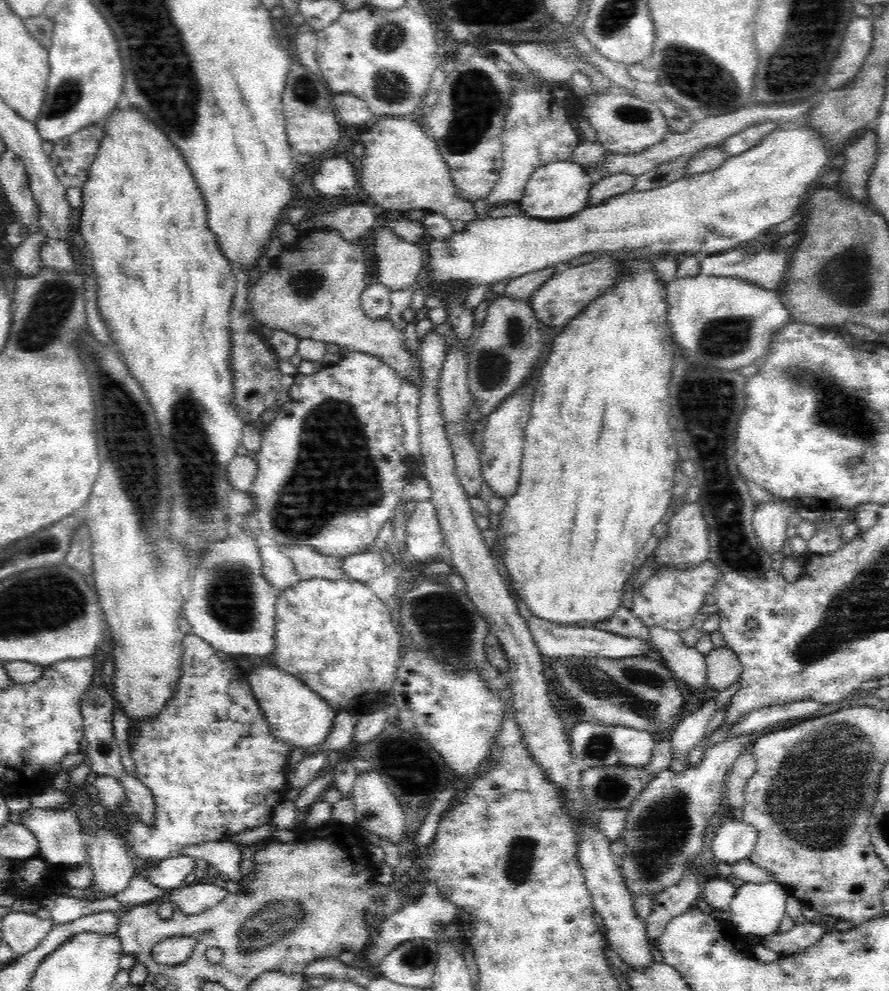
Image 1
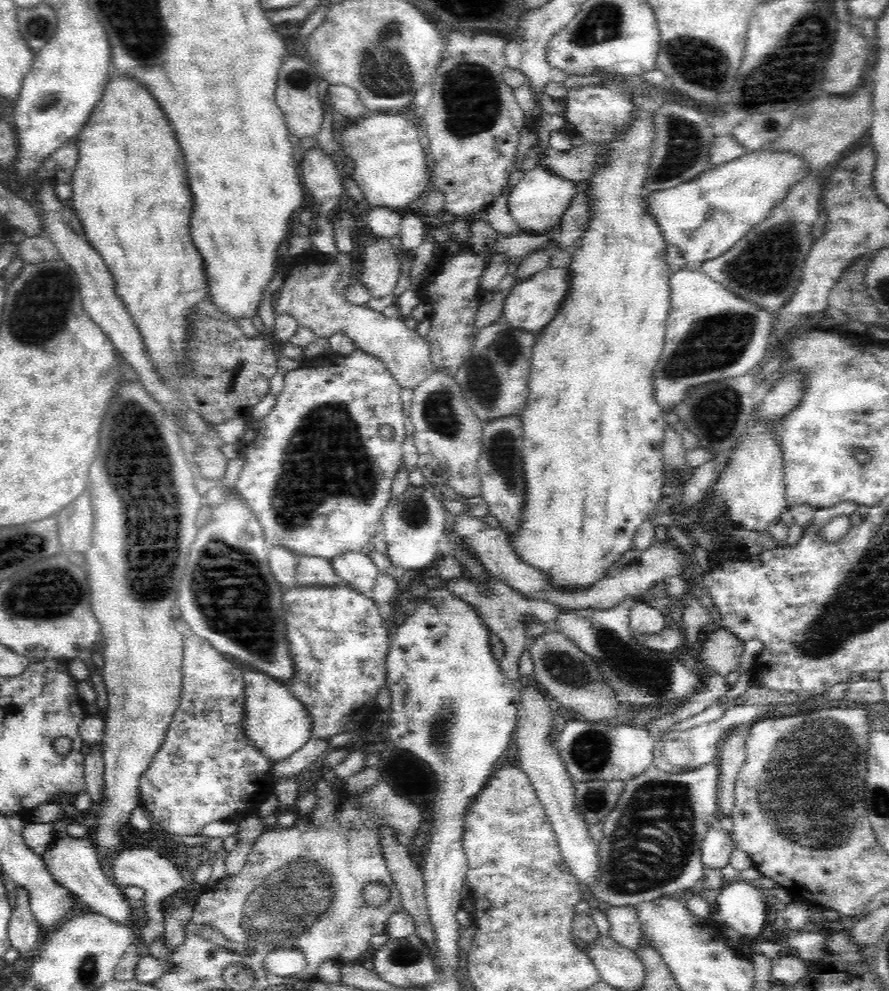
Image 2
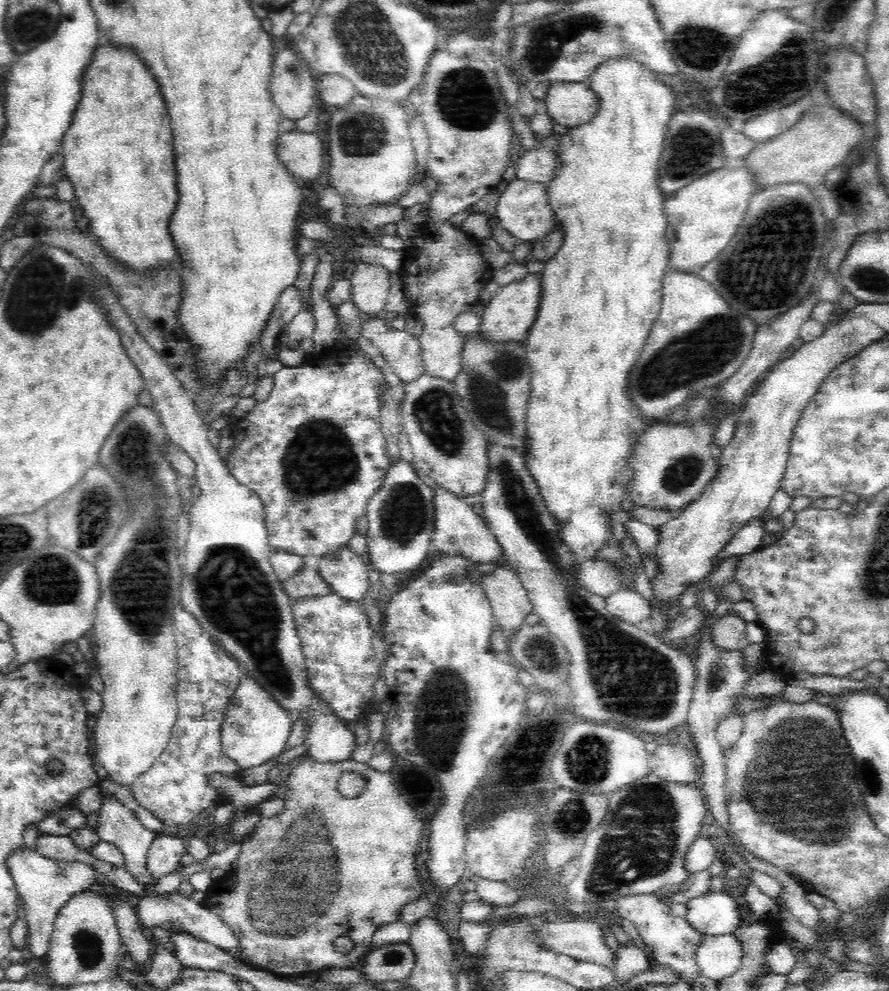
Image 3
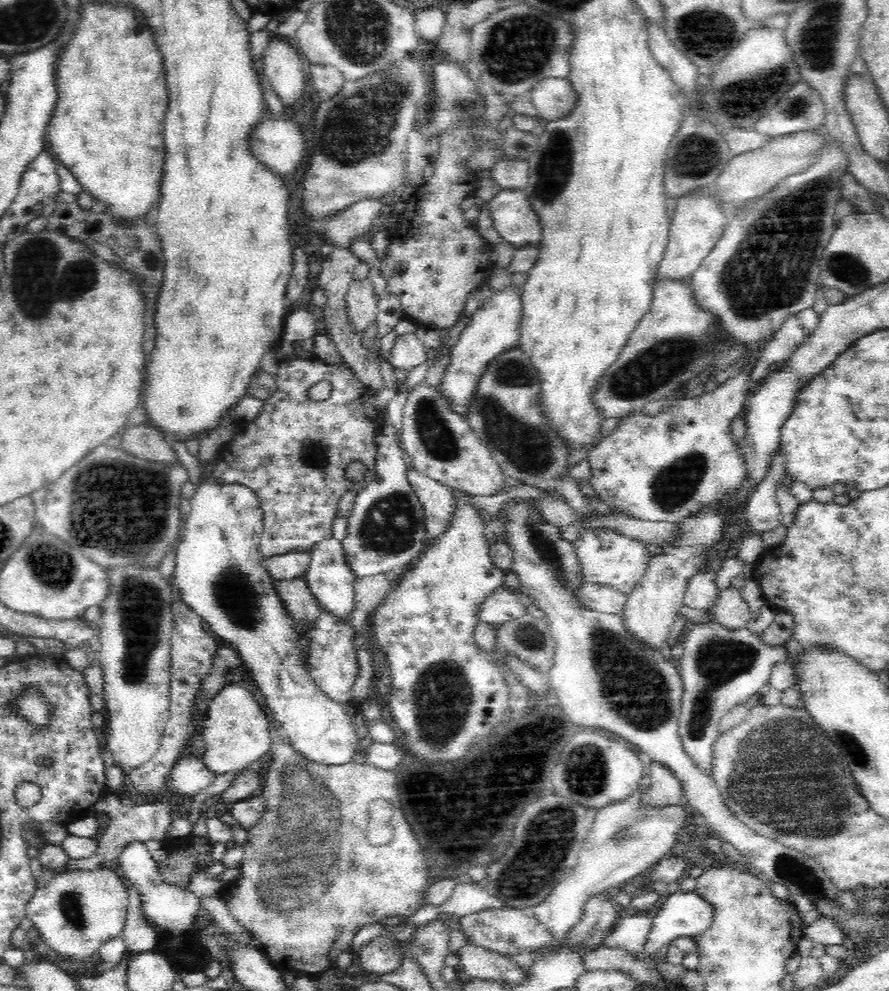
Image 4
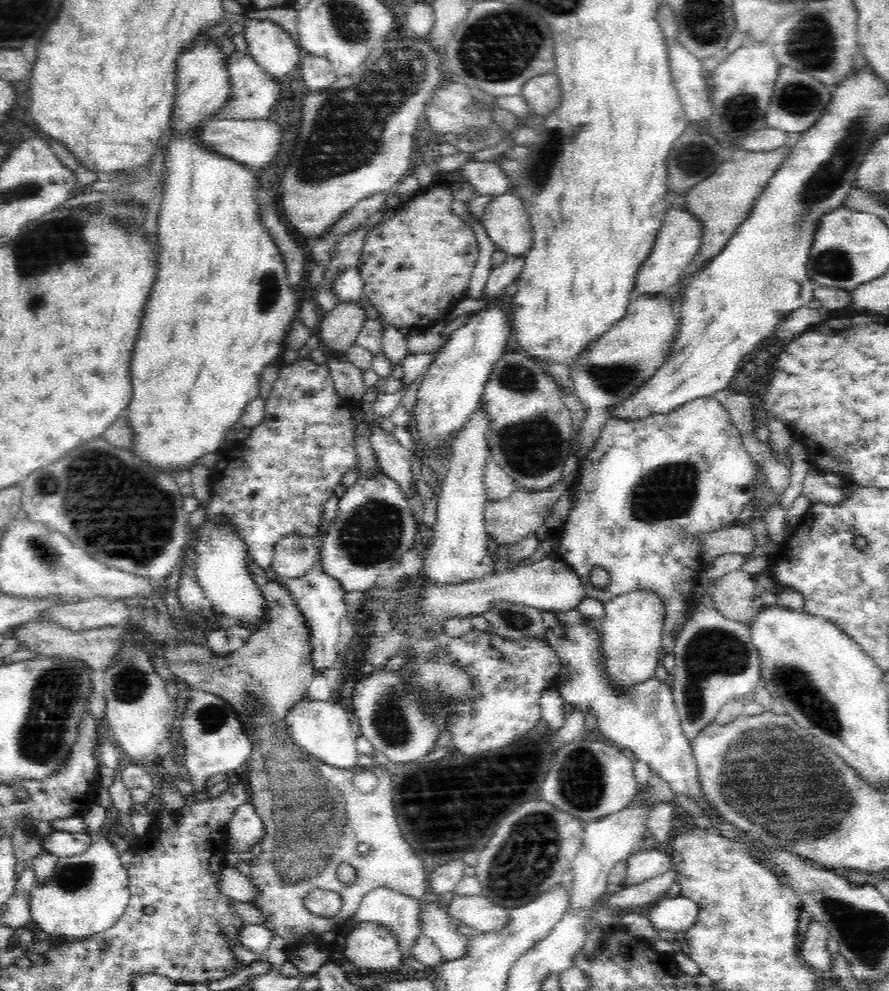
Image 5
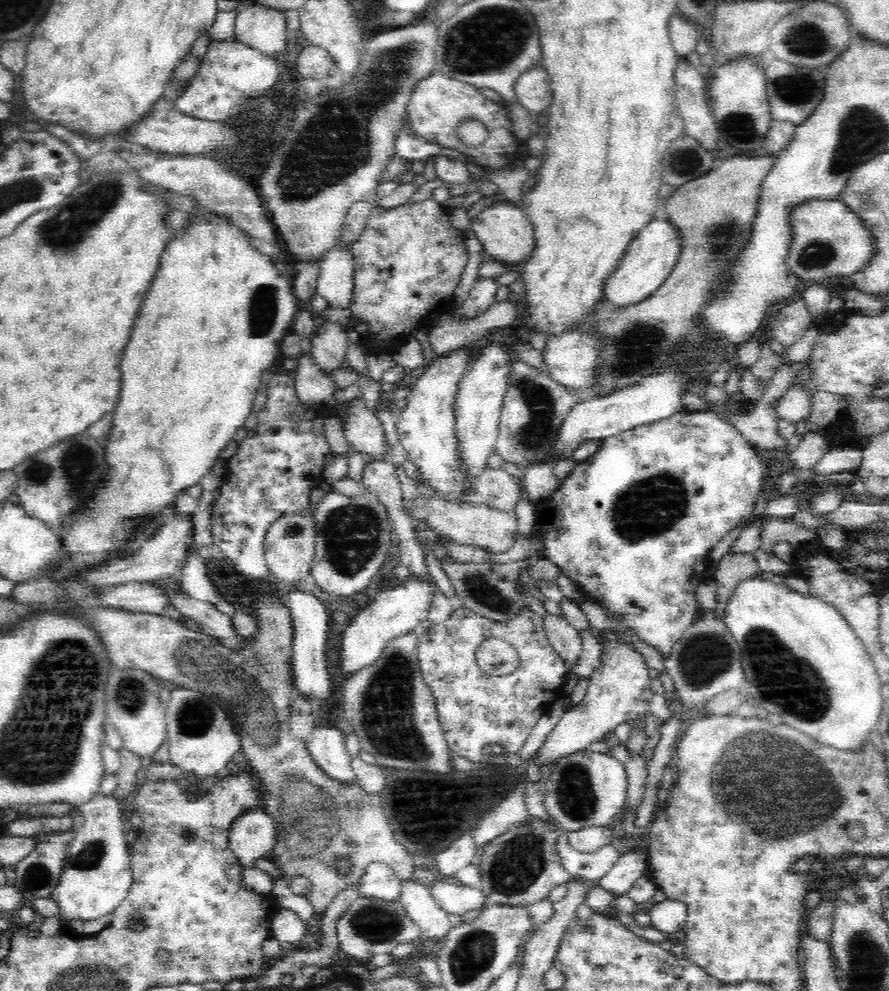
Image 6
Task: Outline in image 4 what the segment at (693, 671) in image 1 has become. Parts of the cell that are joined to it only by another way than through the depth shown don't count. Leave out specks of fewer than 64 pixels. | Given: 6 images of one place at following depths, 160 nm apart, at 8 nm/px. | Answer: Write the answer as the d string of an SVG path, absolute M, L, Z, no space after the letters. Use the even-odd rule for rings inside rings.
M586 581L574 597L591 611L622 615L628 595L609 586Z

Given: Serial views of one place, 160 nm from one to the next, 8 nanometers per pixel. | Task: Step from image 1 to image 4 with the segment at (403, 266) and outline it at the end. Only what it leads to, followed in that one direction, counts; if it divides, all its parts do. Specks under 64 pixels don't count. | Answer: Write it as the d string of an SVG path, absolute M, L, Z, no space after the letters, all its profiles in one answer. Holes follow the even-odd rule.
M368 276L365 279L354 279L349 286L346 298L346 311L350 325L358 335L368 328L377 319L377 294L374 293L374 283Z

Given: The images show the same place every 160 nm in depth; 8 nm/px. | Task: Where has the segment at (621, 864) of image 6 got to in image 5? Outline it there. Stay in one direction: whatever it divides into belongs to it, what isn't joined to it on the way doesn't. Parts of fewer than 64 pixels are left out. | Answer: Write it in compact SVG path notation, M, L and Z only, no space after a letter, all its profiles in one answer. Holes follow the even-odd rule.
M647 846L641 853L631 855L626 860L626 864L627 875L622 886L640 884L668 872L672 868L672 857L653 846Z

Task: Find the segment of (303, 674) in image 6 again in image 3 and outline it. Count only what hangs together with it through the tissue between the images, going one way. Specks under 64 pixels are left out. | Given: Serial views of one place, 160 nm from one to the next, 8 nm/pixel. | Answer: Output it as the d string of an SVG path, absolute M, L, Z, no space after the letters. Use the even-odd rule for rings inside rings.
M348 546L322 556L318 568L332 592L344 599L360 602L369 590L369 566Z

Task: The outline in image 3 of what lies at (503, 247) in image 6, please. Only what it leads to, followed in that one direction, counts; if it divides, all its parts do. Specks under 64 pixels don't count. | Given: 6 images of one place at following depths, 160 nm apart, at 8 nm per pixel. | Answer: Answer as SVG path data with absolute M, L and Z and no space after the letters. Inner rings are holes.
M514 179L507 184L499 196L494 214L498 217L503 229L518 238L518 241L533 242L544 238L557 225L554 210L548 203L546 185L526 179Z

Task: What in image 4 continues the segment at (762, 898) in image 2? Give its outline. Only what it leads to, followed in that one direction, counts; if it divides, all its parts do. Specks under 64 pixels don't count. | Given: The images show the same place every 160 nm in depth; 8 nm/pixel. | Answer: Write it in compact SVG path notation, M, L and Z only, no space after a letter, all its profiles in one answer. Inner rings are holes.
M678 891L664 897L664 904L654 913L654 924L652 930L648 932L646 938L646 949L650 953L650 959L654 962L660 962L657 954L662 946L672 943L681 936L700 936L704 934L714 922L714 905L698 894L698 891L691 892Z

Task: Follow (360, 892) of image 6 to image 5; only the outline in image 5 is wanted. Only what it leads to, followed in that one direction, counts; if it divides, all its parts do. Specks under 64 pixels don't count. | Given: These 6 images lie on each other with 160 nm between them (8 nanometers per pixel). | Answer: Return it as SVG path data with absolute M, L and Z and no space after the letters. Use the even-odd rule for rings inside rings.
M380 886L368 894L364 894L360 908L357 913L342 926L342 934L348 936L348 932L352 932L356 928L358 922L376 922L382 926L387 926L393 934L399 938L399 947L403 954L403 960L412 957L412 946L416 944L416 940L422 935L422 923L420 923L420 901L415 898L406 896L403 892L396 892L391 888Z

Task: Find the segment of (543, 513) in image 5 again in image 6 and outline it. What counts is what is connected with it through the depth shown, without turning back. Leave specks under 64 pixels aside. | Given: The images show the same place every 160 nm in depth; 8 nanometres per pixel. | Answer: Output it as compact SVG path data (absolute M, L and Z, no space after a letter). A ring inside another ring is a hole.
M421 493L414 501L407 502L403 498L403 502L405 502L405 508L407 508L407 514L409 514L413 520L420 520L420 522L428 524L428 529L430 528L435 532L448 535L450 540L458 545L480 546L488 552L498 554L500 552L510 552L510 550L514 547L514 544L516 544L517 537L519 537L518 516L516 515L516 510L508 510L508 512L503 512L502 510L497 510L496 508L490 508L488 504L473 503L472 500L462 502L462 504L449 502L449 500L427 500Z

